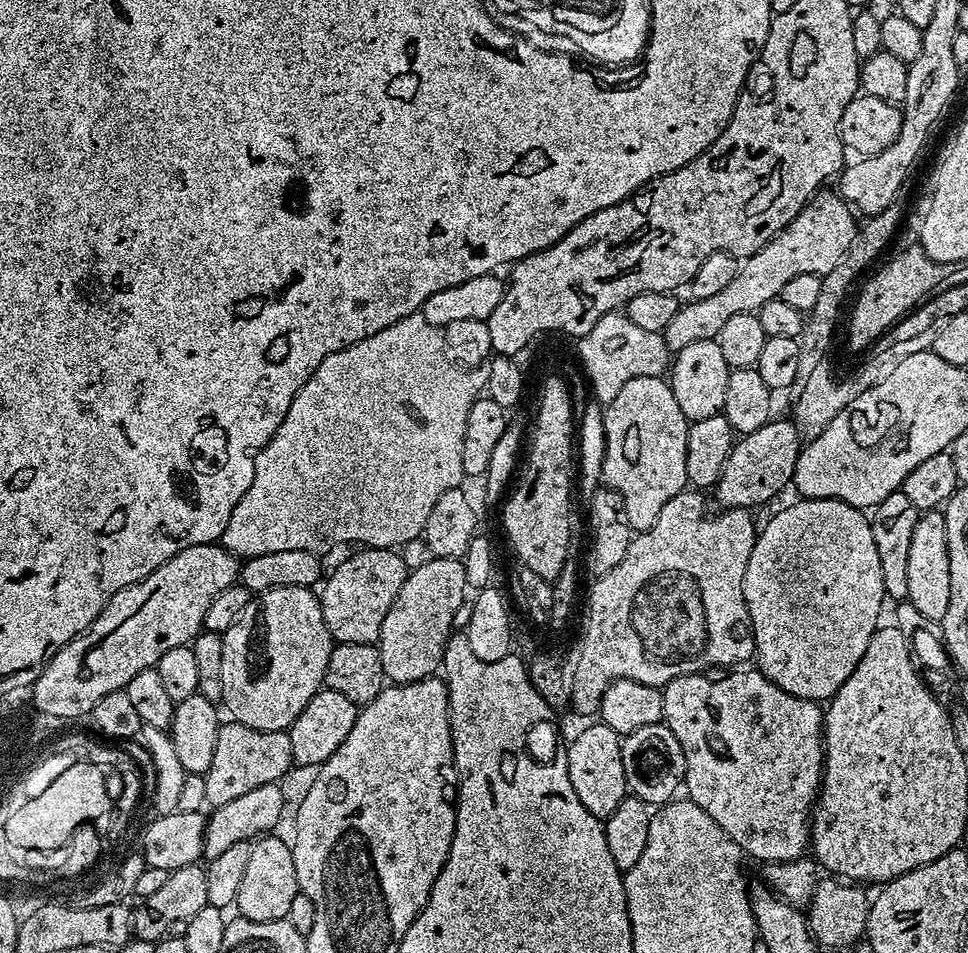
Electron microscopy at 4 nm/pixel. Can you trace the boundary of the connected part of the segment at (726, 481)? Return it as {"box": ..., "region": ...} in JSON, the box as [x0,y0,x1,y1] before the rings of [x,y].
{"box":[718,419,802,509],"region":[[[769,419],[758,430],[741,435],[733,443],[732,453],[724,464],[718,490],[725,505],[733,508],[755,509],[755,504],[772,500],[784,487],[792,484],[792,475],[800,457],[802,437],[791,419]]]}

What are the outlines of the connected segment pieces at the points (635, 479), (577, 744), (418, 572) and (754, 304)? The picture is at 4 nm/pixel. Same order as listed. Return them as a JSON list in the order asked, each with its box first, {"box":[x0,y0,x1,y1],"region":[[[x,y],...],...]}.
[{"box":[603,376,690,530],"region":[[[643,376],[642,378],[634,378],[630,382],[626,382],[626,386],[622,386],[622,390],[618,390],[618,398],[611,400],[603,409],[603,413],[605,426],[603,483],[618,497],[619,503],[622,505],[622,515],[627,520],[629,528],[643,530],[654,526],[658,514],[662,514],[662,506],[666,506],[666,502],[670,502],[670,498],[674,498],[689,487],[688,475],[686,474],[686,438],[688,437],[690,422],[682,414],[682,410],[678,406],[678,398],[674,398],[671,383],[659,376]]]},{"box":[567,723,628,818],"region":[[[592,723],[595,724],[582,729],[573,738],[572,745],[567,745],[570,786],[574,786],[574,794],[578,794],[578,802],[582,802],[582,806],[586,806],[590,814],[607,818],[628,792],[628,783],[622,770],[621,737],[604,723]]]},{"box":[378,558,467,685],"region":[[[434,558],[426,562],[426,566],[409,571],[402,590],[398,590],[398,598],[394,598],[382,622],[378,641],[380,665],[393,685],[429,679],[435,673],[432,671],[441,667],[456,611],[465,607],[467,582],[463,563],[459,559]]]},{"box":[662,191,858,353],"region":[[[828,191],[817,192],[808,205],[769,244],[762,246],[762,250],[758,250],[753,256],[747,257],[739,265],[730,286],[718,290],[714,298],[692,300],[679,308],[662,333],[664,341],[668,343],[669,353],[680,352],[690,342],[717,339],[722,326],[726,326],[726,318],[734,314],[759,313],[762,305],[779,297],[782,286],[786,286],[790,278],[798,274],[814,274],[822,278],[830,270],[834,270],[838,262],[842,262],[856,238],[858,220],[856,222],[857,217],[843,196],[835,191]]]}]

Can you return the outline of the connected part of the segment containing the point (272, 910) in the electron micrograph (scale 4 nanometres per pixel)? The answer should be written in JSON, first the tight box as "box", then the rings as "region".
{"box":[234,834,300,922],"region":[[[265,834],[252,844],[246,870],[242,873],[242,884],[234,905],[235,911],[245,920],[254,922],[274,922],[289,915],[292,903],[298,897],[300,883],[294,870],[294,858],[289,841],[279,840],[276,834]]]}

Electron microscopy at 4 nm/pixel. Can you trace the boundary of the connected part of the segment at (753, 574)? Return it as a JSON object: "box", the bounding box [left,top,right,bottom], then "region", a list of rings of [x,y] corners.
{"box":[744,499,886,702],"region":[[[797,499],[797,504],[776,512],[768,520],[768,525],[759,529],[756,537],[756,545],[750,554],[750,562],[746,566],[746,578],[744,579],[744,597],[748,613],[752,619],[752,637],[756,643],[754,657],[759,671],[772,684],[776,684],[786,694],[794,694],[803,700],[827,702],[832,695],[840,689],[842,682],[854,674],[854,666],[862,662],[862,654],[866,654],[866,646],[870,646],[870,638],[876,633],[880,620],[880,607],[886,604],[884,587],[882,586],[882,566],[878,562],[878,550],[874,550],[874,534],[869,517],[863,511],[840,500],[810,500]]]}

